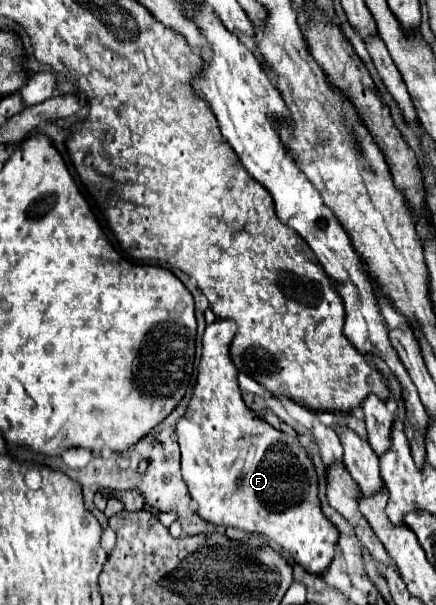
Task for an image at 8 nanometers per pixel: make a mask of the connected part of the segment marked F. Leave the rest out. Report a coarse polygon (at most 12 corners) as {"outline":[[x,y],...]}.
{"outline":[[232,321],[176,425],[204,521],[322,575],[338,529],[296,437],[244,405]]}

